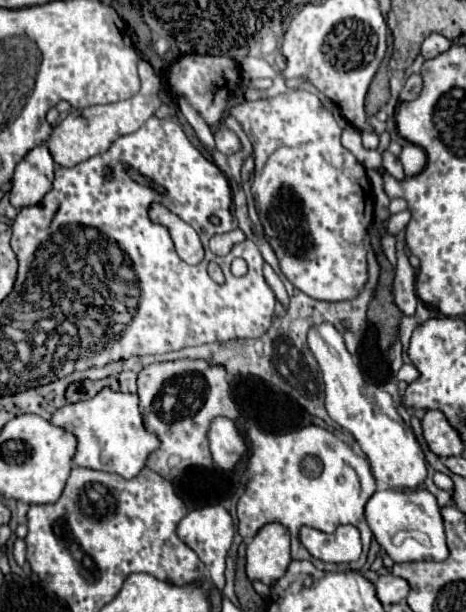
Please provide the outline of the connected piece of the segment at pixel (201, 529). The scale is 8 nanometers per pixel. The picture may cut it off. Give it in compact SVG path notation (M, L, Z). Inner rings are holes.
M206 505L202 509L194 509L190 511L178 525L178 537L190 547L194 549L194 553L202 559L202 563L206 565L214 587L222 593L226 581L224 581L224 561L226 561L226 553L232 545L234 539L234 519L230 515L230 511L224 505Z

